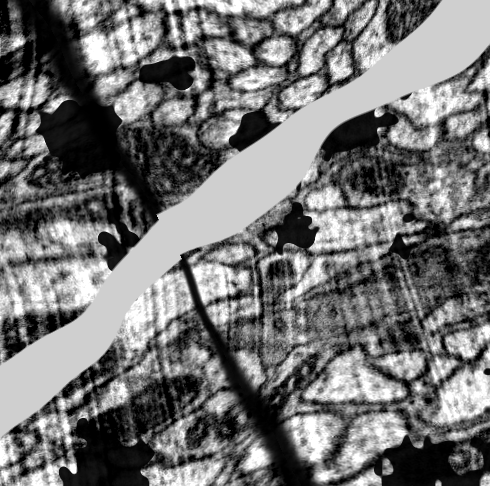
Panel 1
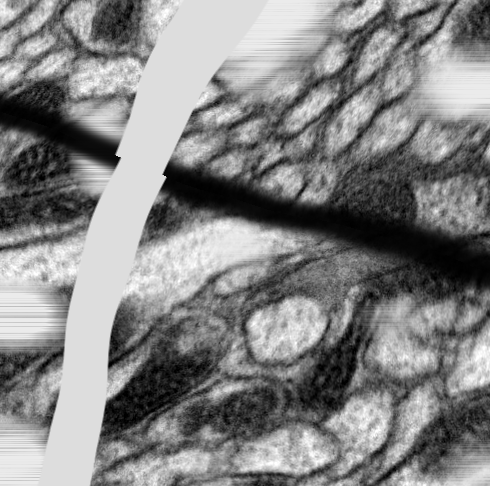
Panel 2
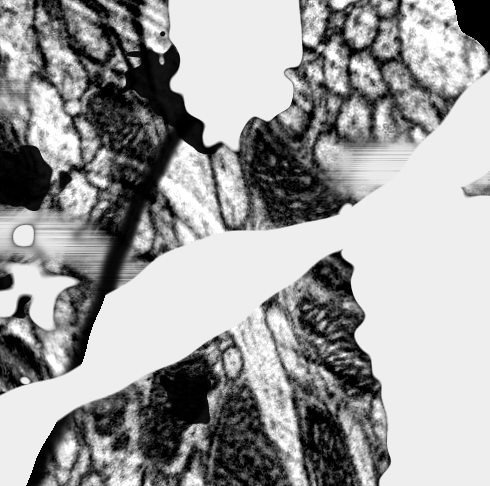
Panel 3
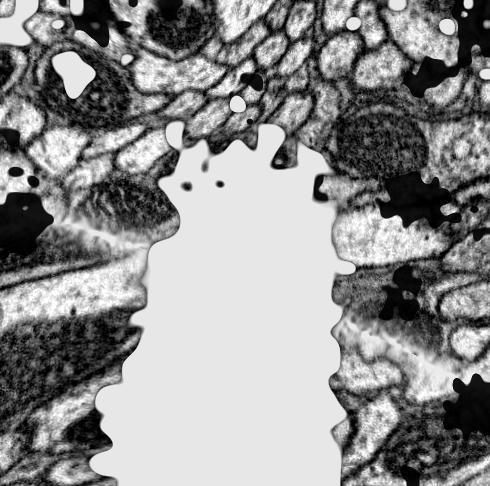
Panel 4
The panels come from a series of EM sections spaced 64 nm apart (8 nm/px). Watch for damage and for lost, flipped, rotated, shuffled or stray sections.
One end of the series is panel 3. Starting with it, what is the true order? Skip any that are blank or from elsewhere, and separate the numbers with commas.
3, 4, 2, 1

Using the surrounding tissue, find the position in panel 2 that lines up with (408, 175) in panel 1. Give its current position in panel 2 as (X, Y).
(414, 198)

